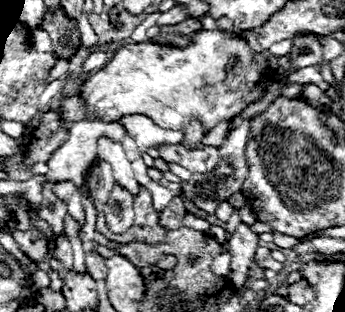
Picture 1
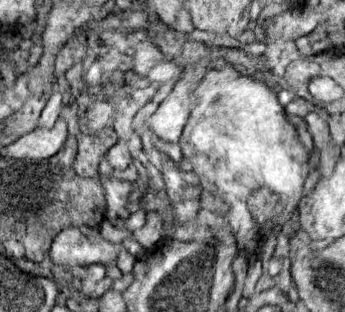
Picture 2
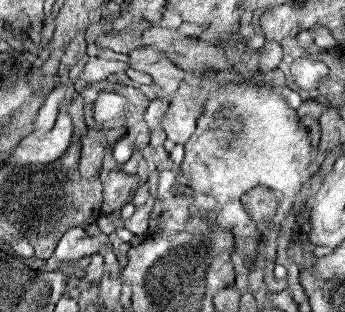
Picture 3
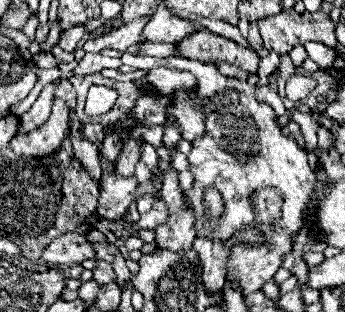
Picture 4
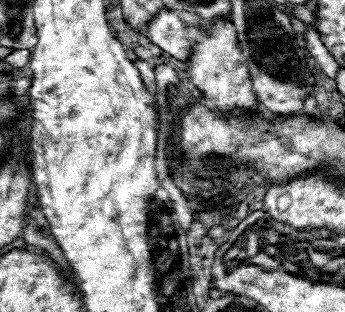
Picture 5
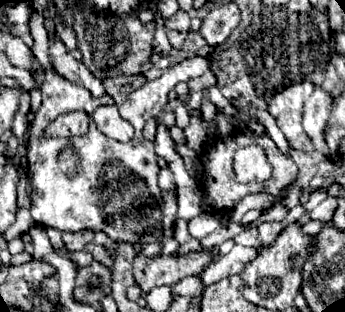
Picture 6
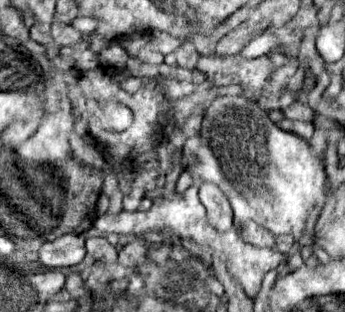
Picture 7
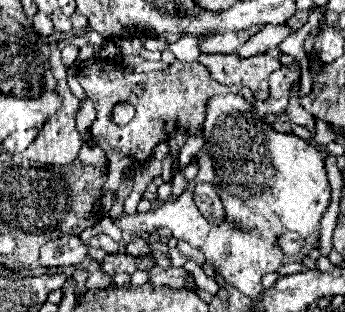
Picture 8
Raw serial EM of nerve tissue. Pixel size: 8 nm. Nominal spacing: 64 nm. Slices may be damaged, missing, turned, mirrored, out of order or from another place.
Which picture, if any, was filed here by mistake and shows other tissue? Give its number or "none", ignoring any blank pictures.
5

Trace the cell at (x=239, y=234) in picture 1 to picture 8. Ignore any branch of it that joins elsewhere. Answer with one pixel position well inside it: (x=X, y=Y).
(x=69, y=250)

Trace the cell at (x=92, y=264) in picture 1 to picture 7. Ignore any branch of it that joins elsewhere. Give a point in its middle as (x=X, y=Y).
(x=20, y=131)

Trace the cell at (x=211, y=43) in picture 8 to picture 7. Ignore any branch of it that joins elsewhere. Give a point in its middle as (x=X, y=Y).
(x=233, y=43)

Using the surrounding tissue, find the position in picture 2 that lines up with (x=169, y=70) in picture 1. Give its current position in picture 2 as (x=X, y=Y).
(x=253, y=128)

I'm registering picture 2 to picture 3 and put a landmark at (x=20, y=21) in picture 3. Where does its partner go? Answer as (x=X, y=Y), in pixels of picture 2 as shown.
(x=8, y=17)

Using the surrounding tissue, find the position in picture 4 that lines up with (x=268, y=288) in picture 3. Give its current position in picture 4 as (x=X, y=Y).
(x=268, y=296)

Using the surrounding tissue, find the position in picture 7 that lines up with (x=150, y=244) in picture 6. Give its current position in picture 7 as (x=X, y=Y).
(x=234, y=92)

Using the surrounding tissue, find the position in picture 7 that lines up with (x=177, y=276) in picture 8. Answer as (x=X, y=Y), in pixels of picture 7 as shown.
(x=182, y=278)

